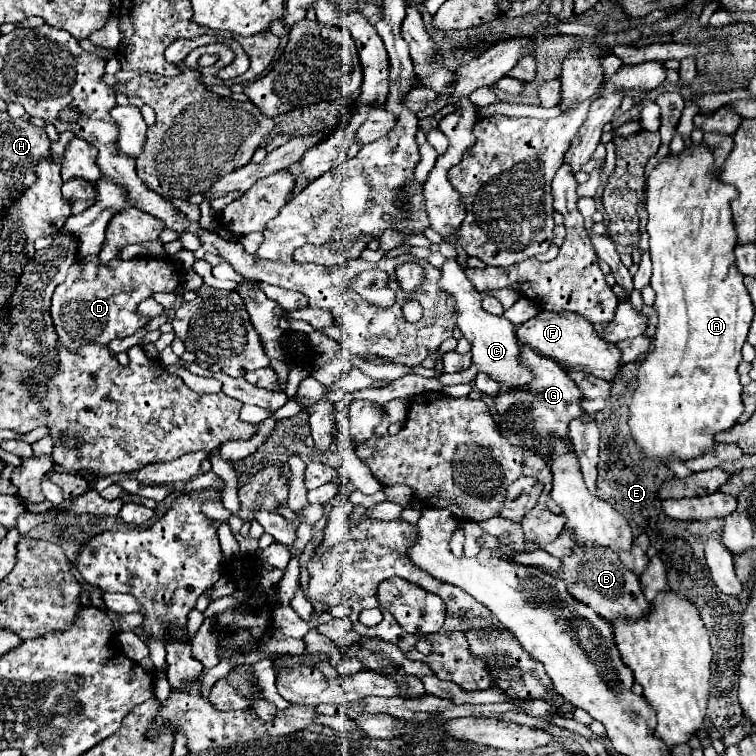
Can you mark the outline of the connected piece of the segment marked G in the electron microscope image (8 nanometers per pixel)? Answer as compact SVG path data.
M521 345L521 363L533 369L535 383L529 391L507 391L501 389L501 393L495 399L495 407L499 413L499 429L501 435L519 447L527 447L539 455L545 453L547 437L567 437L569 421L583 415L583 409L579 405L581 391L577 385L569 379L567 371L563 371L553 359L543 357L535 353L531 347Z

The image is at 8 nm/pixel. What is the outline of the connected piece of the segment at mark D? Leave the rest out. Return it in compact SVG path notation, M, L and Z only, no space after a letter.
M93 255L93 259L85 259L85 263L75 261L65 281L57 285L51 303L51 317L59 343L75 351L91 341L107 345L115 337L133 335L149 323L147 317L139 315L137 305L153 293L173 293L177 287L179 271L171 259L145 255L131 261L113 259L113 263L101 263L101 259Z

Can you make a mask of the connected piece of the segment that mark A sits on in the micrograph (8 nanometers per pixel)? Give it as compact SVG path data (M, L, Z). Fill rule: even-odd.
M691 143L679 155L659 159L647 179L647 233L651 237L653 261L651 287L657 295L653 307L659 323L653 351L639 367L637 389L631 397L629 427L637 447L661 463L669 463L673 457L687 461L703 455L715 445L715 433L731 429L743 413L743 387L739 383L737 365L741 363L741 347L747 341L755 307L733 255L737 233L733 227L731 201L737 197L737 189L719 179L713 163L715 155L705 143Z

